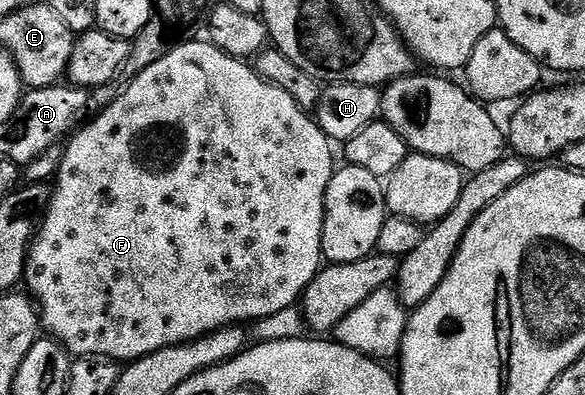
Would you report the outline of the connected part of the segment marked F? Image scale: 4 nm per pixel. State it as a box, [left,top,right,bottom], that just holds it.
[24,41,334,361]

